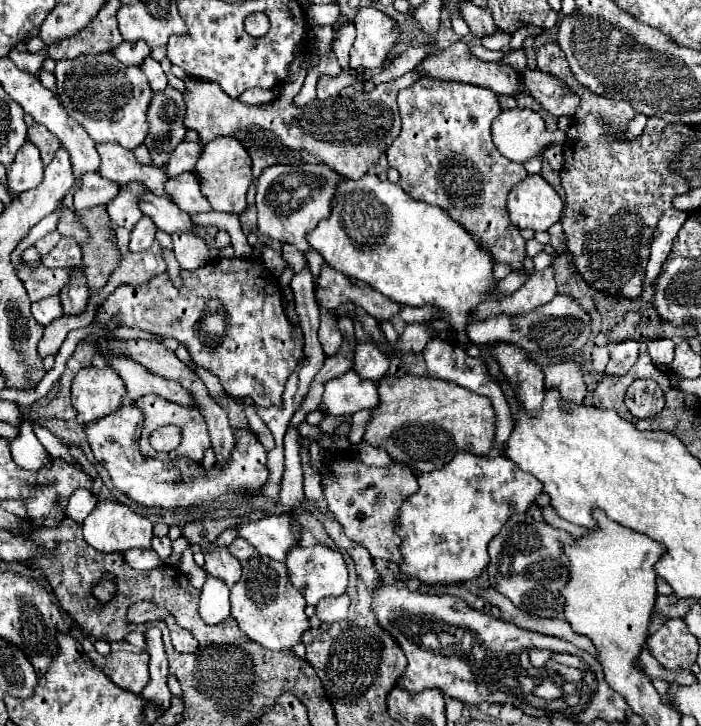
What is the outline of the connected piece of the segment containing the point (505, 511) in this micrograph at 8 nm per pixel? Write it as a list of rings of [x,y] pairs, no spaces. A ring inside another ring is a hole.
[[[458,452],[440,470],[424,472],[418,478],[418,492],[406,498],[396,518],[396,534],[402,538],[400,544],[400,580],[412,578],[426,586],[454,586],[472,578],[478,578],[488,566],[488,544],[506,524],[514,512],[528,512],[542,492],[542,482],[532,474],[522,472],[516,462],[506,456],[476,456],[472,452]]]

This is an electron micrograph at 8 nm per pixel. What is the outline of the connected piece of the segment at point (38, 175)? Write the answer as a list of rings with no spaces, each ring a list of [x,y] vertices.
[[[28,140],[16,154],[12,168],[8,170],[8,190],[12,196],[18,196],[26,190],[36,188],[44,178],[44,164],[40,160],[38,148]]]

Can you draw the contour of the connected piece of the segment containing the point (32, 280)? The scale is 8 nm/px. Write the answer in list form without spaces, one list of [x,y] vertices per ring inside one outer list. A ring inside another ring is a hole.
[[[20,260],[18,276],[24,282],[24,288],[26,288],[32,302],[38,302],[38,300],[48,298],[48,296],[56,296],[72,278],[70,268],[52,268],[50,270],[50,268],[44,268],[40,264],[38,270],[28,270],[22,264],[22,260]]]

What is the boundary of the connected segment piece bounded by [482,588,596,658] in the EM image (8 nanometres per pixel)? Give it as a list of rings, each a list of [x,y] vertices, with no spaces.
[[[490,588],[486,592],[482,592],[482,598],[486,598],[490,604],[498,606],[504,612],[504,620],[514,622],[516,626],[532,630],[532,632],[538,632],[538,634],[568,640],[574,646],[586,650],[588,654],[592,654],[596,658],[596,648],[592,646],[592,642],[588,642],[588,638],[582,638],[582,634],[574,634],[574,630],[568,626],[568,622],[564,622],[564,618],[540,618],[540,616],[524,614],[522,610],[512,606],[512,602],[508,602],[508,598],[500,596],[500,592],[490,590]]]

